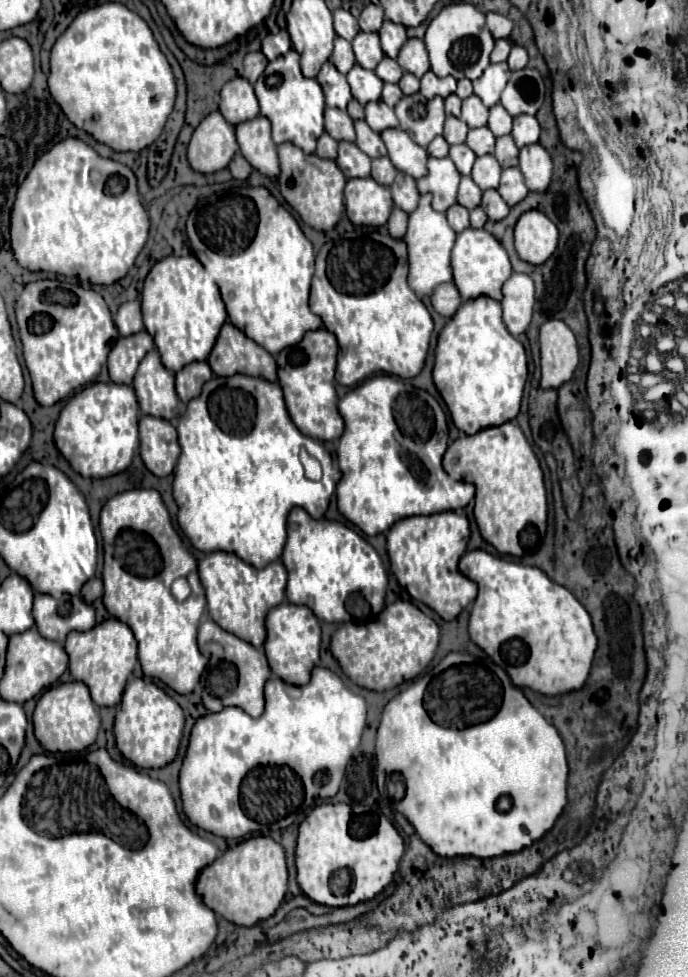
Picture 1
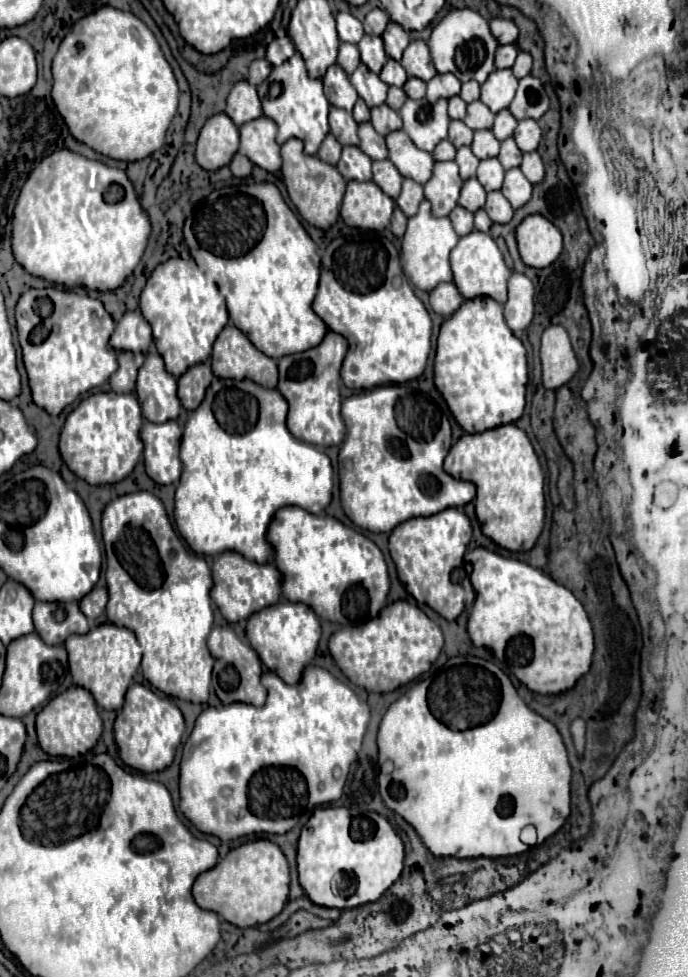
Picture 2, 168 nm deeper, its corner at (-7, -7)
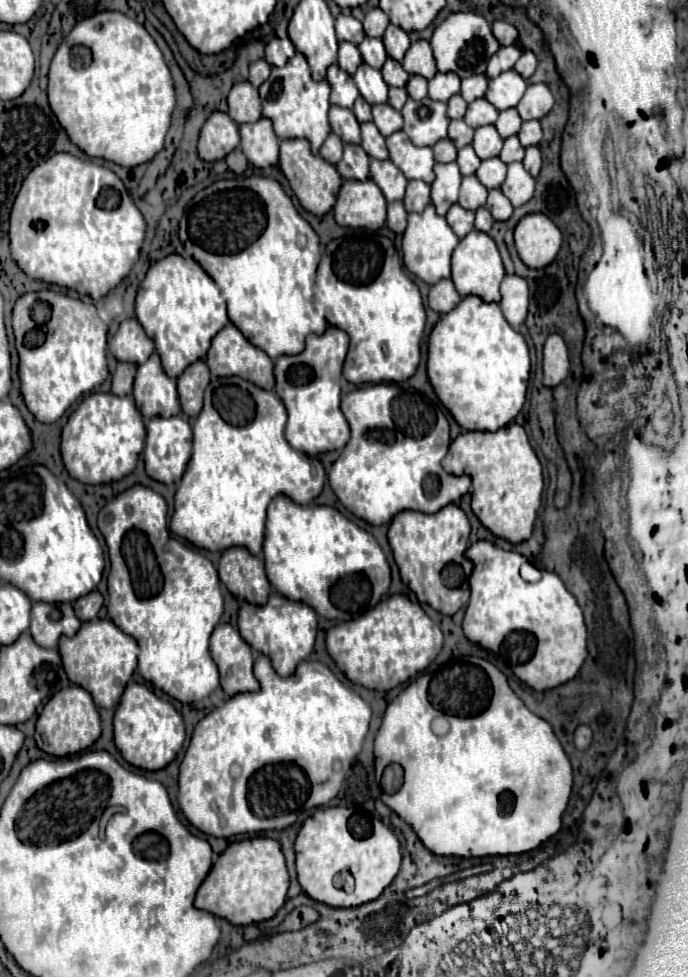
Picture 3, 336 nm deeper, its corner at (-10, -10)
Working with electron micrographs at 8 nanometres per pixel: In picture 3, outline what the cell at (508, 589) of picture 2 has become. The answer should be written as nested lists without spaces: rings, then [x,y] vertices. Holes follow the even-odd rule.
[[[478,540],[466,550],[466,558],[474,562],[474,570],[470,576],[470,602],[466,608],[466,616],[462,622],[464,634],[470,642],[480,644],[486,650],[492,650],[498,654],[510,670],[530,688],[544,692],[552,690],[556,686],[562,686],[570,682],[578,670],[582,668],[588,648],[586,648],[586,624],[582,610],[576,602],[576,598],[566,590],[562,580],[548,572],[542,570],[542,578],[536,584],[524,582],[520,578],[520,566],[524,564],[524,556],[518,552],[508,552],[502,548],[492,546],[488,540]]]

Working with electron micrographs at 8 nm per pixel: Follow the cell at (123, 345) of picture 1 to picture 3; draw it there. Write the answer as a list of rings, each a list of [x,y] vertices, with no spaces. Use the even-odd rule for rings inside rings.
[[[118,362],[118,368],[112,376],[112,394],[116,396],[132,396],[132,384],[136,376],[136,364]]]

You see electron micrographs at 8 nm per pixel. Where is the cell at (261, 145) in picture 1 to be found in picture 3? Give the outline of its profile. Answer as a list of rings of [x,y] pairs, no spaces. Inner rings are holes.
[[[260,118],[254,124],[240,124],[240,138],[240,148],[250,164],[258,168],[278,166],[280,140],[274,134],[272,122],[268,118]]]

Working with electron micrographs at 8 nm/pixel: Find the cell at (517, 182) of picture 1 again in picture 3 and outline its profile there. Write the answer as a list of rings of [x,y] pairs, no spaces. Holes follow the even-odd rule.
[[[522,162],[508,164],[508,176],[500,188],[512,206],[522,206],[534,196],[534,178],[524,170]]]

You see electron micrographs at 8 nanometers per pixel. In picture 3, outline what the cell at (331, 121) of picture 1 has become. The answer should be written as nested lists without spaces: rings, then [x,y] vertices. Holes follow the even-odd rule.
[[[330,106],[332,132],[346,144],[360,144],[360,124],[352,110]]]

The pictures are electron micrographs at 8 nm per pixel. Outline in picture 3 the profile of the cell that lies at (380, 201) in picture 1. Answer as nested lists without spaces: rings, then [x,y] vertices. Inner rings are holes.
[[[344,180],[334,206],[334,218],[340,226],[380,230],[386,222],[386,198],[372,180]]]

